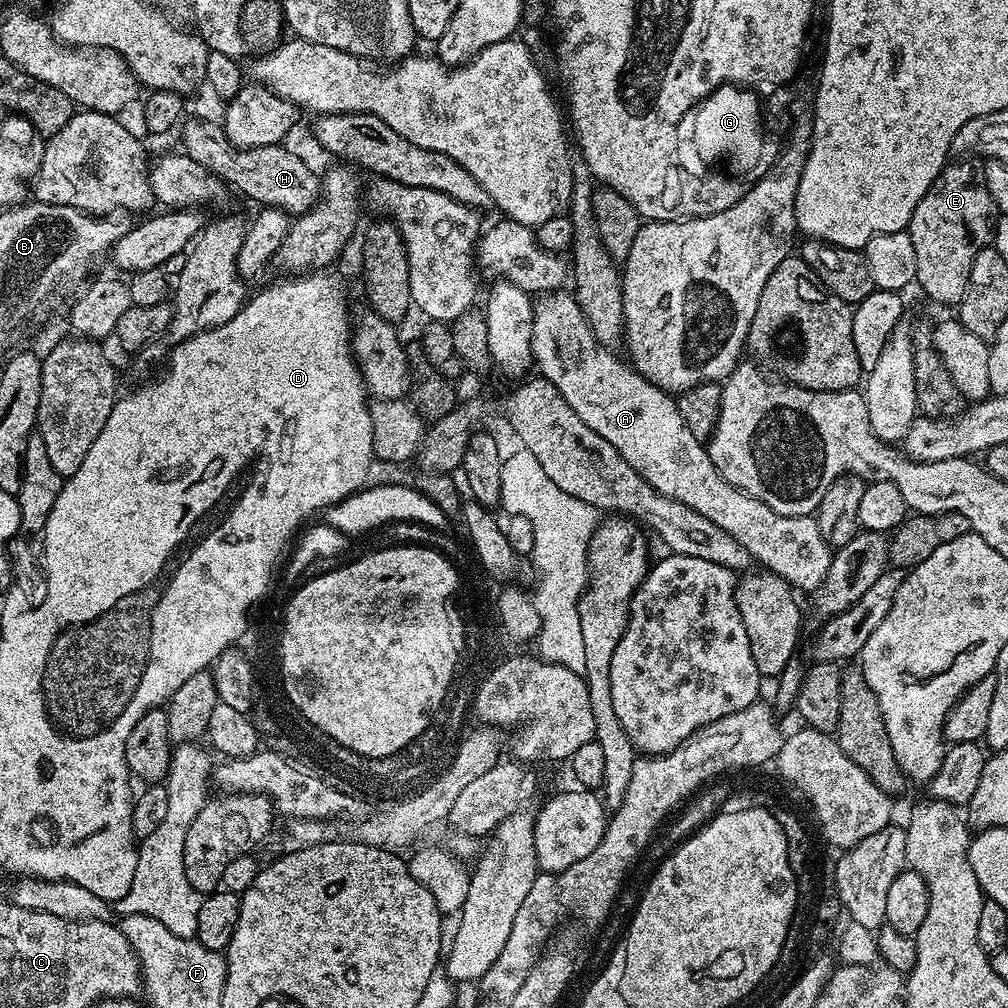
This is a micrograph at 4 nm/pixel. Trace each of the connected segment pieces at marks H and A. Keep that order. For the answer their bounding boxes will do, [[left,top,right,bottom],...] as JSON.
[[180,118,321,216],[532,290,833,594]]

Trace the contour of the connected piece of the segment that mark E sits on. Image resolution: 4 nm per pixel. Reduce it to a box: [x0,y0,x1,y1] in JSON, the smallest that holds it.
[906,162,994,306]

